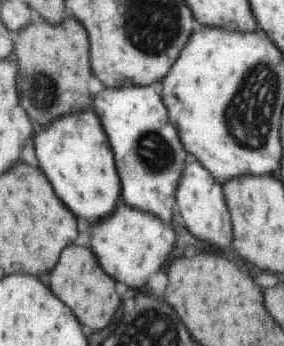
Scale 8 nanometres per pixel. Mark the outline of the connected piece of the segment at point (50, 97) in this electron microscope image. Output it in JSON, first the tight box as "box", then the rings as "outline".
{"box":[16,16,97,128],"outline":[[[38,16],[31,26],[18,34],[16,50],[16,58],[21,58],[17,63],[18,66],[21,66],[18,87],[21,89],[22,104],[27,108],[27,112],[31,112],[33,120],[37,120],[42,128],[49,126],[56,119],[62,119],[67,115],[74,115],[79,111],[93,108],[97,98],[93,98],[91,82],[89,82],[94,74],[92,42],[90,32],[82,21],[70,16],[69,20],[62,25],[54,25]]]}

